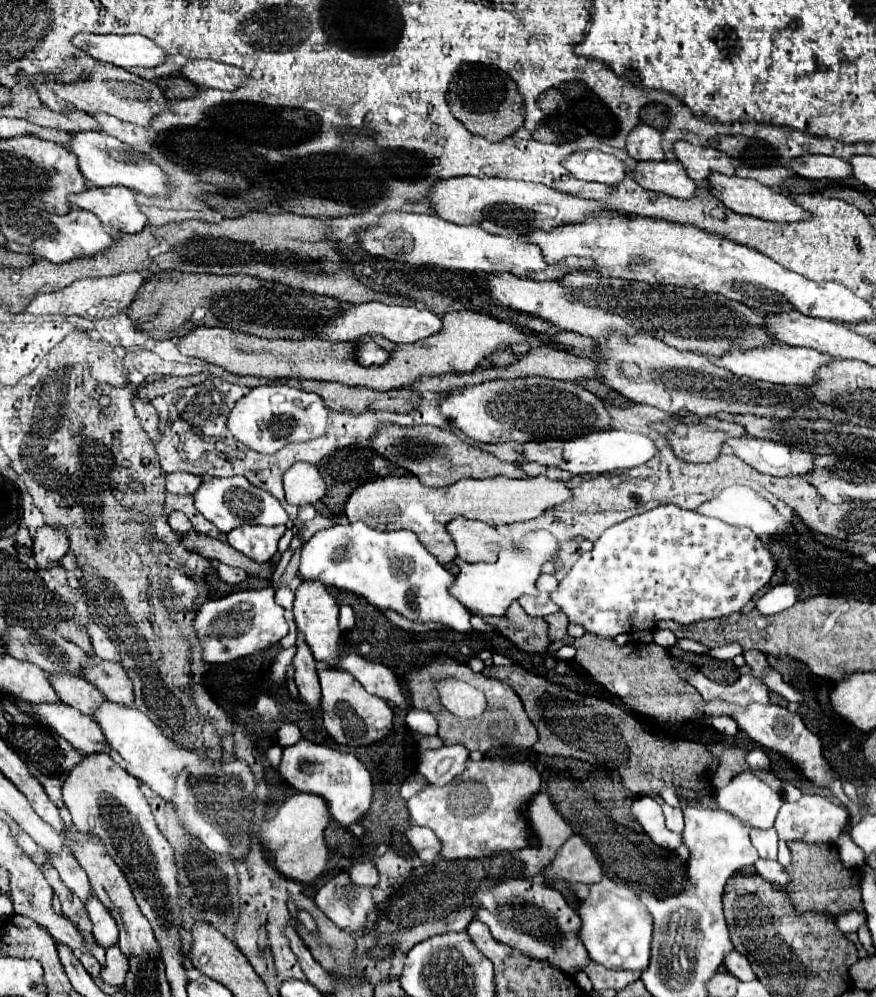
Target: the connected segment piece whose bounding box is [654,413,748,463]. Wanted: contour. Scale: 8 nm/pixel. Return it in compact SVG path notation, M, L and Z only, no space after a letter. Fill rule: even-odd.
M682 413L682 415L672 415L668 421L656 423L654 429L658 433L662 433L670 445L672 451L678 459L688 461L688 463L704 463L704 461L714 461L718 459L718 455L722 453L722 447L726 445L728 439L734 437L748 437L748 433L742 429L742 425L738 423L730 423L730 421L720 421L720 419L706 419L704 423L698 421L698 417L690 415L690 413Z

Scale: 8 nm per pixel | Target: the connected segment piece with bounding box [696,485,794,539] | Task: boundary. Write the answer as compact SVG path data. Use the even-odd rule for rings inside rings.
M730 485L726 489L722 489L716 497L712 497L710 501L702 503L696 513L702 513L702 515L710 515L710 517L718 517L722 521L726 521L728 525L736 525L736 527L748 527L754 531L754 535L758 539L762 539L764 535L772 537L776 533L782 533L782 531L794 531L792 527L786 525L784 517L780 515L780 511L766 499L762 497L758 491L746 487L746 485Z

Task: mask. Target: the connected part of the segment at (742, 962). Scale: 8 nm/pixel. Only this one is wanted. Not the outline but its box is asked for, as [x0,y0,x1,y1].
[724,951,756,981]

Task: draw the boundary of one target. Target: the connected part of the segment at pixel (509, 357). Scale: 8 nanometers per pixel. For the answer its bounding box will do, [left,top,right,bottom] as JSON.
[488,349,516,368]

